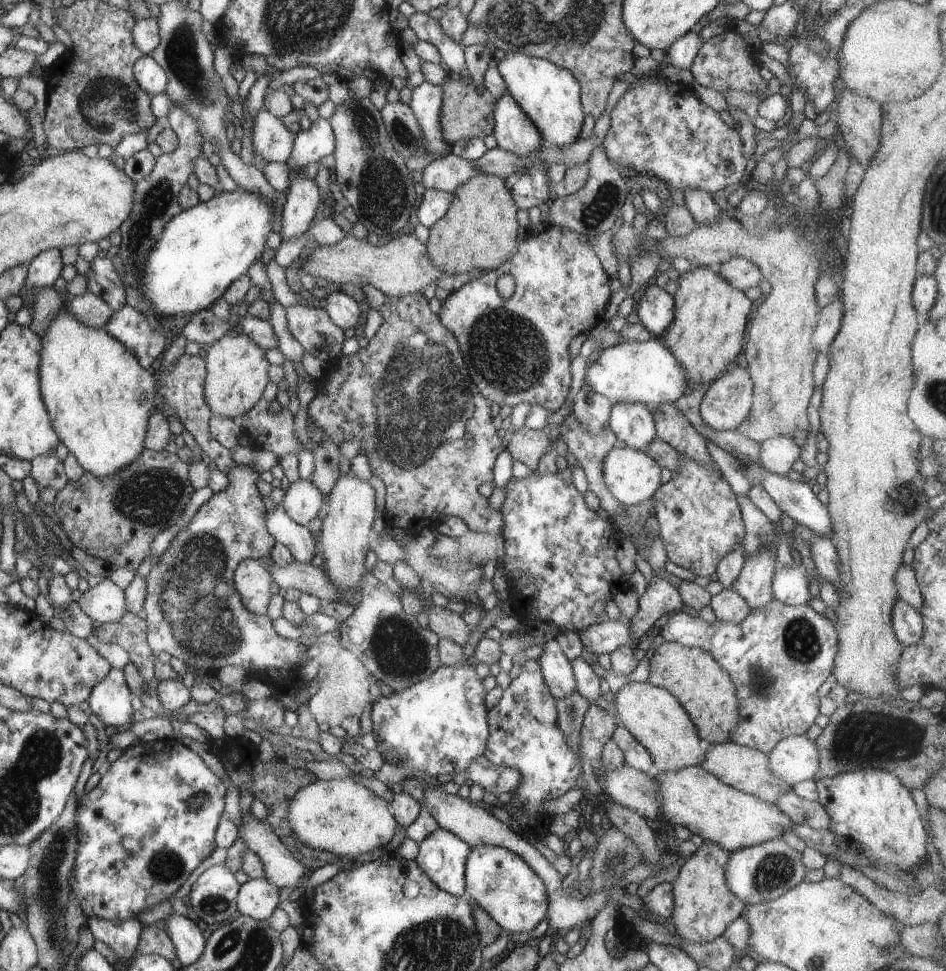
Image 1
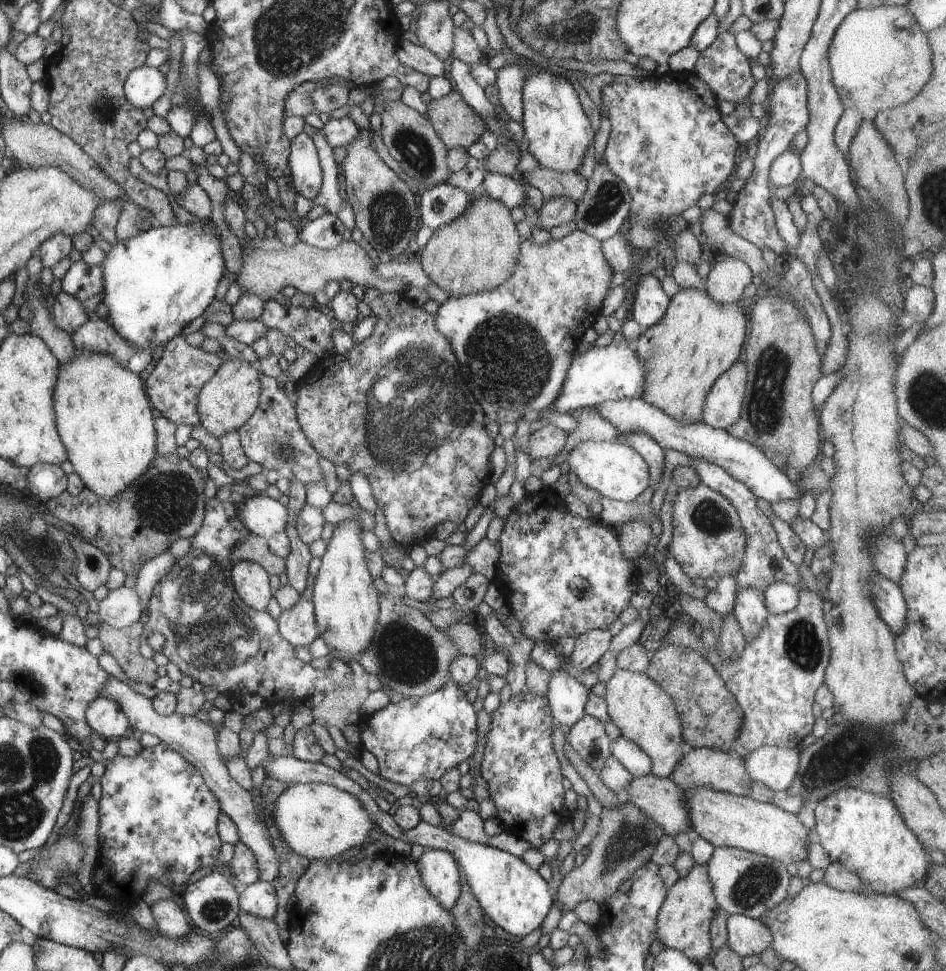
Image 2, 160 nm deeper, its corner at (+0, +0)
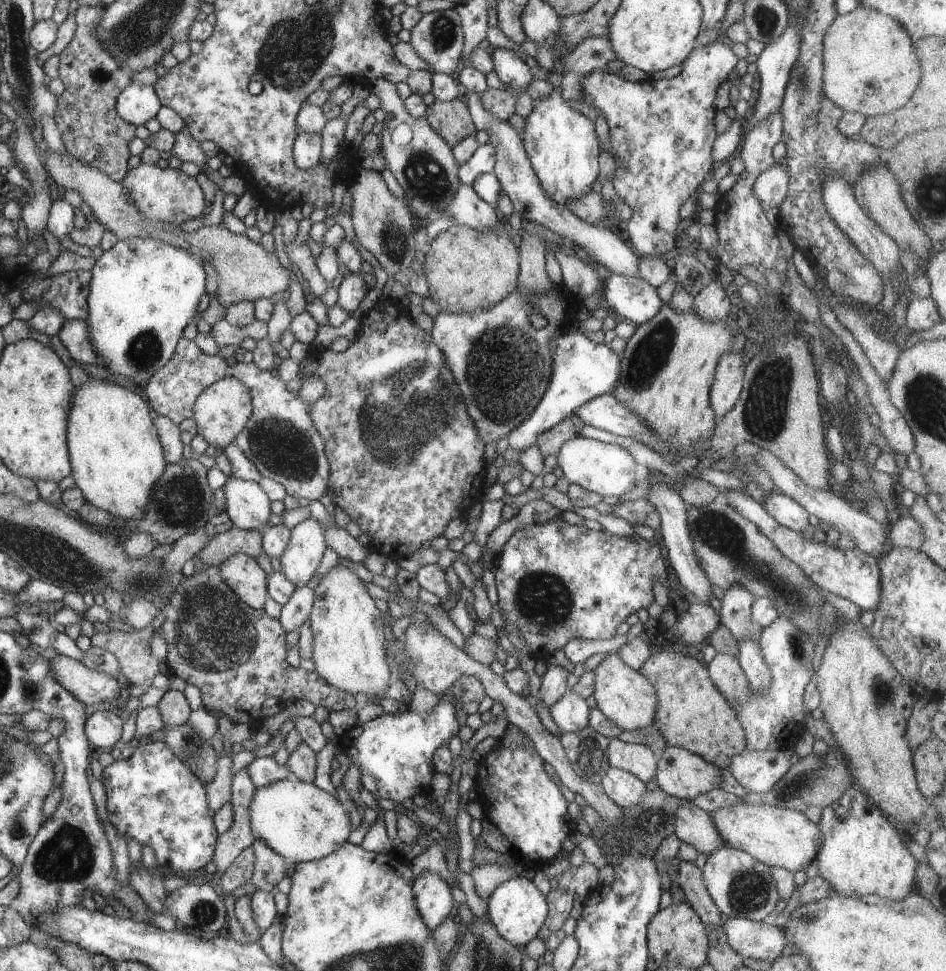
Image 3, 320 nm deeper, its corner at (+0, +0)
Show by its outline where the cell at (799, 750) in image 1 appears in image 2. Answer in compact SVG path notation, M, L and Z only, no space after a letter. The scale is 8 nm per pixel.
M764 745L744 759L744 766L752 782L781 792L793 783L798 772L800 755L796 749L783 749Z

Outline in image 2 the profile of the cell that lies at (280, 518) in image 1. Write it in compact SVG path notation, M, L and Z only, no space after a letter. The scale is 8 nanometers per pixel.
M258 493L237 498L237 517L250 533L268 540L273 534L285 531L288 509L282 502Z

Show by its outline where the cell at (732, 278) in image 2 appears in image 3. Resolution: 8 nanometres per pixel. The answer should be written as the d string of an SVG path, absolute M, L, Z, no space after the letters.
M713 280L694 297L691 310L708 322L726 320L730 314L730 300L726 297L729 293Z

